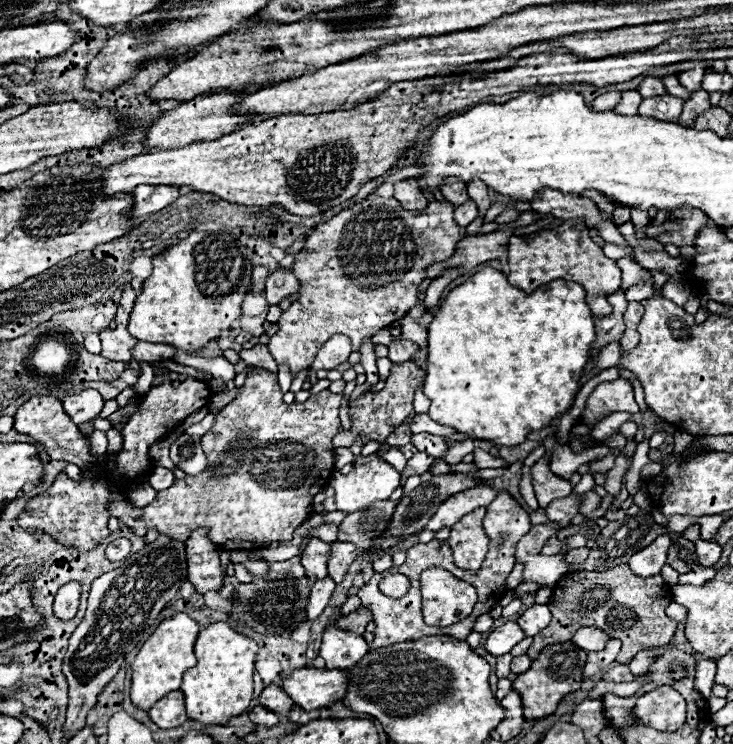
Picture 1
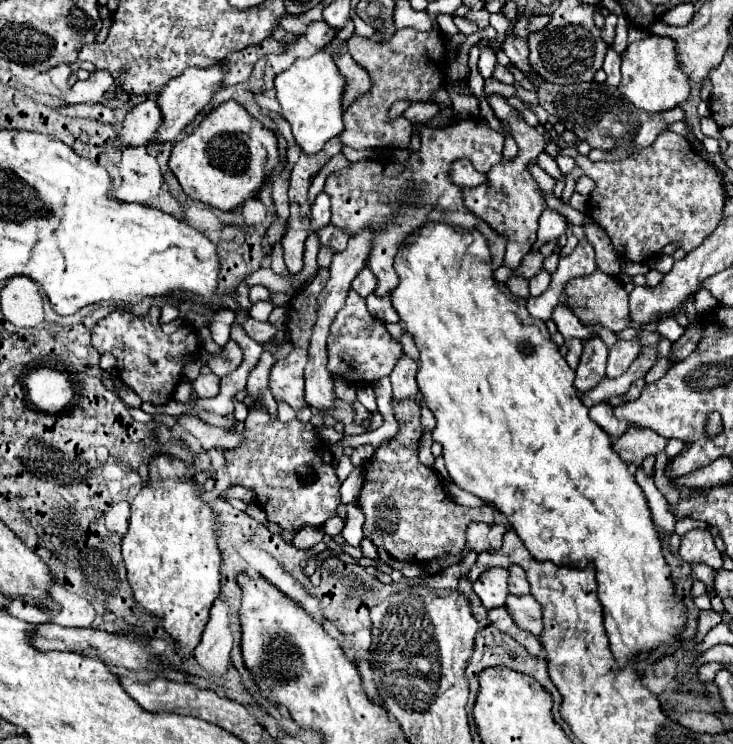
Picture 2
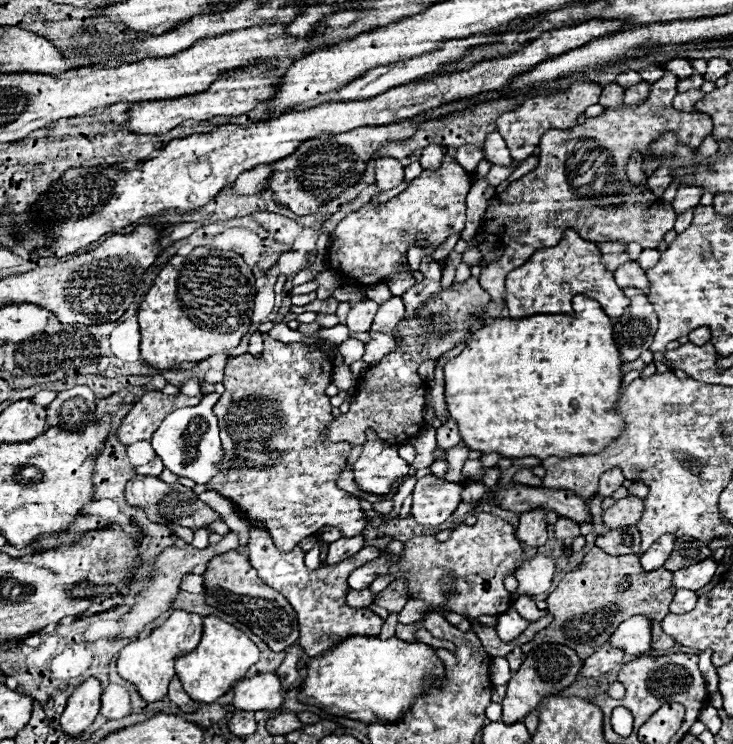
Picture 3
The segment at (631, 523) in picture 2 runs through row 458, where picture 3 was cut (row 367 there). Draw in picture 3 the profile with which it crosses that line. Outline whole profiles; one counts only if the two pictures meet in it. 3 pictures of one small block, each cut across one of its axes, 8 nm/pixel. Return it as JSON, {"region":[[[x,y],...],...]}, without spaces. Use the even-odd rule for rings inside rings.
{"region":[[[576,296],[574,298],[574,314],[572,316],[540,314],[540,316],[530,316],[530,318],[520,318],[520,320],[510,320],[510,318],[500,320],[500,318],[496,318],[492,324],[484,326],[482,330],[476,330],[470,336],[468,346],[458,356],[448,360],[448,364],[444,366],[444,380],[446,380],[448,412],[458,422],[462,442],[470,450],[478,450],[482,454],[496,452],[504,458],[534,456],[534,458],[540,458],[540,460],[544,460],[548,456],[568,458],[568,456],[578,456],[578,454],[600,454],[612,440],[616,440],[616,436],[620,436],[624,432],[624,426],[626,426],[624,416],[620,416],[614,408],[616,400],[622,394],[622,360],[620,360],[620,352],[618,352],[616,342],[614,342],[612,324],[610,324],[610,318],[600,308],[600,304],[596,304],[592,298],[586,298],[586,296]]]}

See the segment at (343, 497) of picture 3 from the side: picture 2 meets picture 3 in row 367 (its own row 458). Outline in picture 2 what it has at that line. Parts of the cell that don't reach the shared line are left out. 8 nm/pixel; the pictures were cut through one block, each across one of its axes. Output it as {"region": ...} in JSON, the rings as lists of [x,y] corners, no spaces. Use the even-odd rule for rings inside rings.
{"region":[[[250,408],[246,418],[246,442],[234,450],[226,450],[226,466],[216,472],[216,488],[228,488],[232,484],[246,486],[254,490],[256,500],[260,500],[262,510],[266,512],[270,522],[280,524],[282,538],[292,542],[294,534],[302,526],[316,526],[320,528],[328,518],[336,516],[336,506],[340,504],[340,482],[334,472],[334,456],[328,444],[314,436],[312,424],[302,424],[292,420],[288,424],[280,420],[272,420],[264,408]]]}

